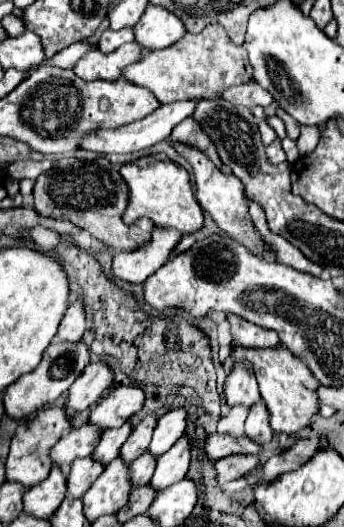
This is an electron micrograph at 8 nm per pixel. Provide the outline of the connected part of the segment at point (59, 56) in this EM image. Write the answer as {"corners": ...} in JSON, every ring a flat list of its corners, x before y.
{"corners":[[77,42,65,50,59,50,53,58,45,58,43,64,49,64,49,66,57,66,57,68,73,68,77,64,77,60,89,52,89,50,95,50,93,44,85,44,85,42]]}

